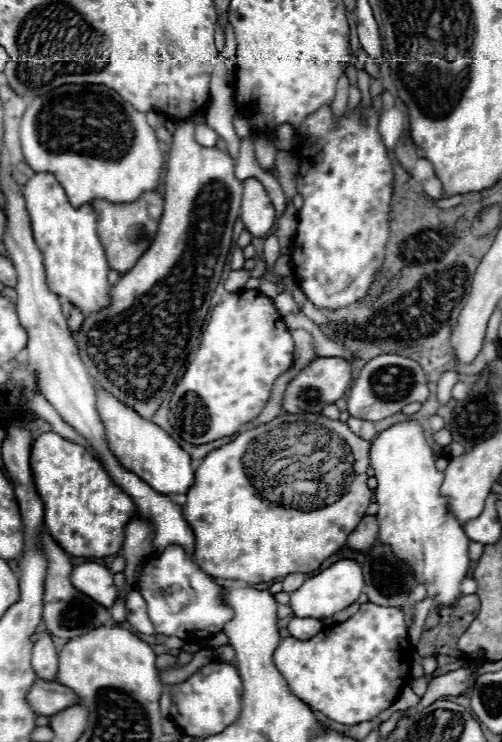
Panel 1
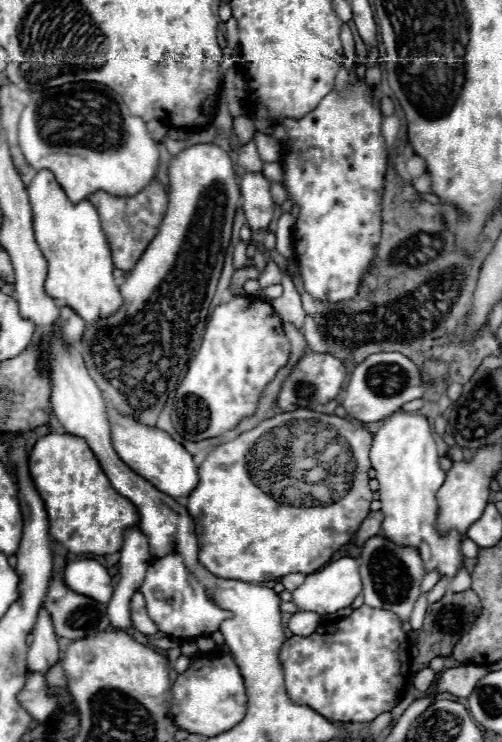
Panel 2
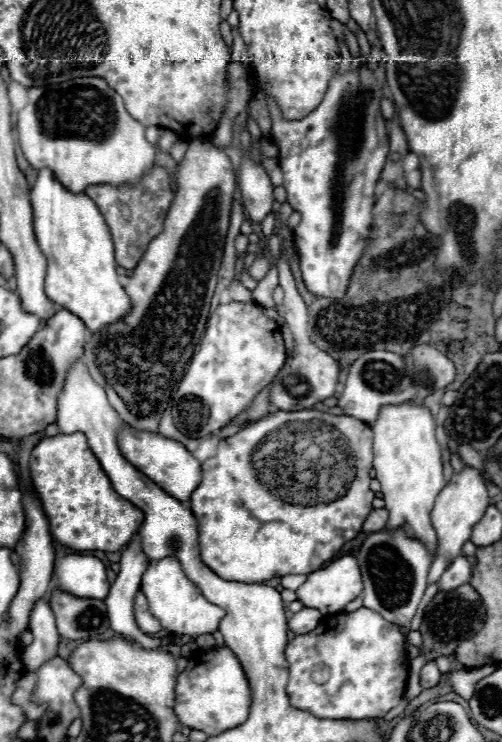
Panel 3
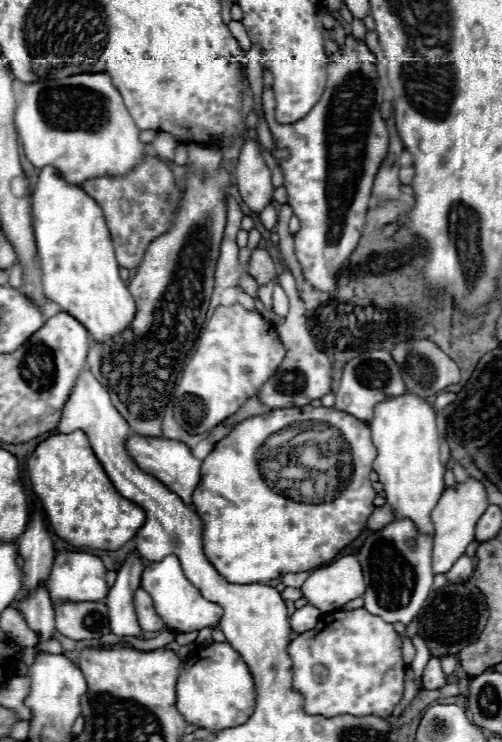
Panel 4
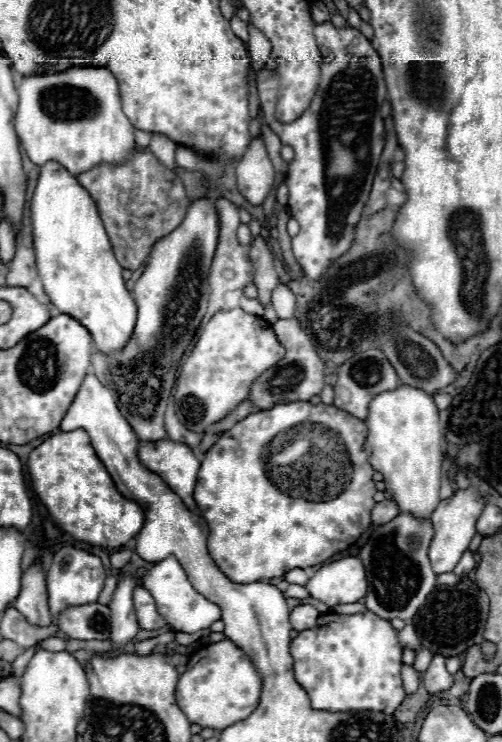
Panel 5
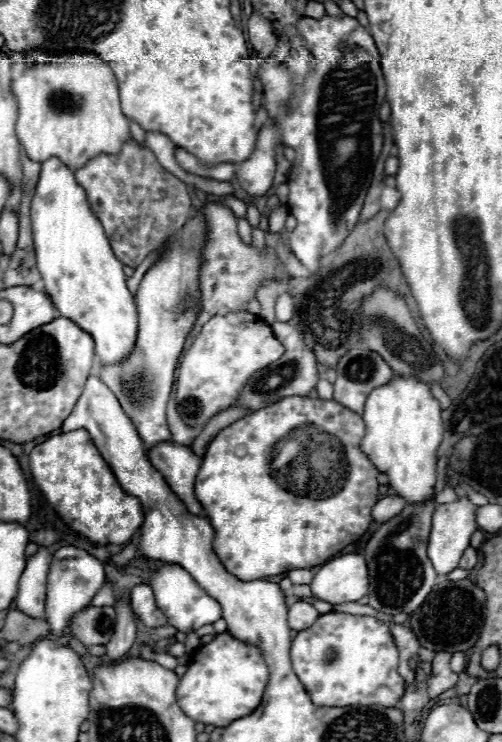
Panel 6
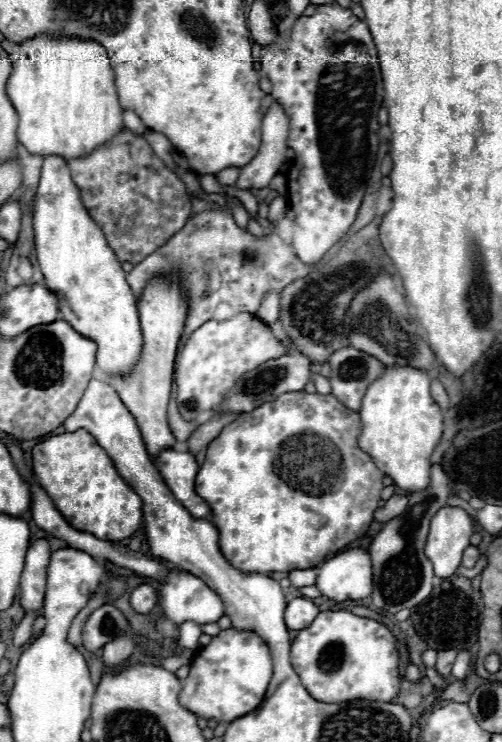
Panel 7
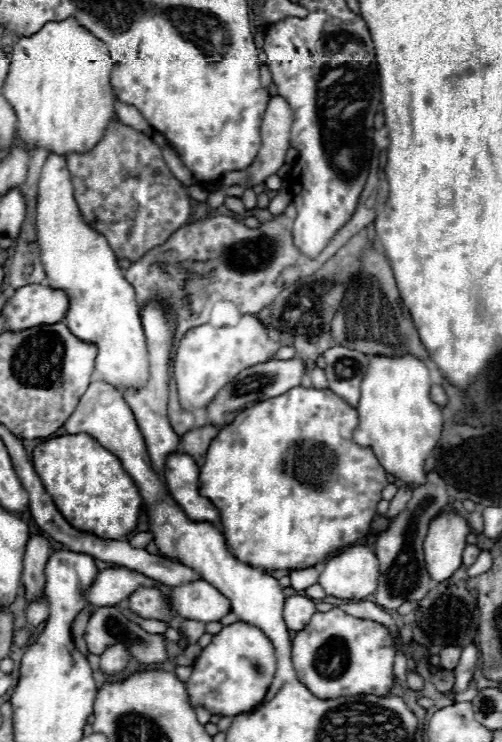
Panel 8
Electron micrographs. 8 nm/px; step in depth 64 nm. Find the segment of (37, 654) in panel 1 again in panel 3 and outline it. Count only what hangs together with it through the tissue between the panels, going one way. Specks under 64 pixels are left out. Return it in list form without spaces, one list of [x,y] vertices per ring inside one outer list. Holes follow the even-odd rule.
[[[46,598],[36,602],[30,614],[28,630],[34,634],[34,642],[22,650],[22,662],[26,670],[38,670],[42,664],[58,656],[58,642],[60,642],[54,614]]]

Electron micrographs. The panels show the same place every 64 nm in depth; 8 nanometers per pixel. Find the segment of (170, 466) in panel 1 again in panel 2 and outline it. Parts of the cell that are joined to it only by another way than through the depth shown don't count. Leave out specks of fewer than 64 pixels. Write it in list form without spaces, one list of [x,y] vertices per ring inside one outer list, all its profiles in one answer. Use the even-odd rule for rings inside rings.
[[[108,404],[108,420],[112,420],[112,446],[116,448],[118,456],[140,476],[144,476],[150,484],[154,484],[160,492],[180,498],[188,496],[192,488],[198,484],[198,466],[192,460],[192,454],[184,450],[182,444],[172,440],[164,430],[160,428],[148,428],[146,424],[140,424],[138,420],[132,420],[132,416],[124,416],[118,412],[112,404]]]

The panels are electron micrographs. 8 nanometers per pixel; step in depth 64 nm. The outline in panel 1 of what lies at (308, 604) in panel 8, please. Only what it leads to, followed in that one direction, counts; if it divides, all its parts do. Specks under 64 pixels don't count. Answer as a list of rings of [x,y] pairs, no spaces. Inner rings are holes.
[[[294,616],[288,624],[288,630],[290,630],[290,636],[298,640],[310,640],[322,630],[322,622],[316,618],[296,618]]]

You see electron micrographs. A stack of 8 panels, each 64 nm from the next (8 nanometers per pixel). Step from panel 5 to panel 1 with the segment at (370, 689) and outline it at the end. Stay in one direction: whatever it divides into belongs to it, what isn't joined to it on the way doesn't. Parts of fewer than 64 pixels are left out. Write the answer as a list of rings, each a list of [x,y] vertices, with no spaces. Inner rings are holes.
[[[362,604],[360,610],[350,616],[346,622],[324,628],[312,640],[282,638],[280,646],[274,652],[274,662],[282,676],[286,678],[294,696],[306,702],[310,708],[328,716],[346,726],[354,726],[366,720],[376,718],[382,710],[390,708],[400,696],[402,688],[408,682],[410,664],[412,664],[412,646],[406,634],[406,620],[402,608],[380,608],[378,604]]]

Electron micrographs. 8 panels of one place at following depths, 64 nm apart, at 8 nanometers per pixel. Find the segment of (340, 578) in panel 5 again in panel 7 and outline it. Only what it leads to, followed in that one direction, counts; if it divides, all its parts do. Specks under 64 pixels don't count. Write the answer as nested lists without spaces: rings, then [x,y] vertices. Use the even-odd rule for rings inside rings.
[[[362,548],[342,551],[320,567],[316,588],[334,602],[360,600],[372,594],[372,562]]]

